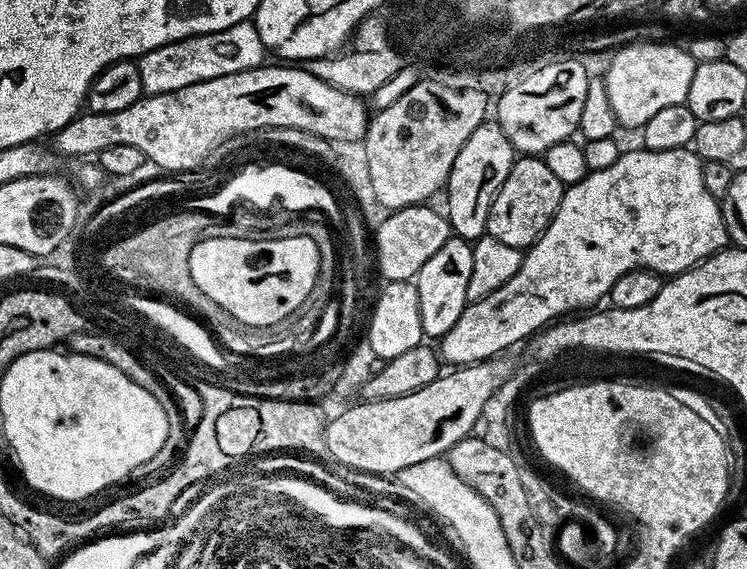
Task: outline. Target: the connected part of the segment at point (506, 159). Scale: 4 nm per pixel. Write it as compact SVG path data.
M485 122L464 139L462 150L458 150L450 160L446 177L448 188L448 210L446 217L451 231L459 239L475 242L488 231L488 219L494 198L506 182L506 174L510 174L512 163L518 158L518 153L512 147L510 138L495 122Z

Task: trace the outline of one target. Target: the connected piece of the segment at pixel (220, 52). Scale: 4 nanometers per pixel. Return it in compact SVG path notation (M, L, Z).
M245 22L226 30L187 36L184 40L158 46L139 57L138 63L145 93L157 96L206 82L210 78L222 78L226 74L238 74L242 70L261 67L265 63L264 55L266 49L255 23Z

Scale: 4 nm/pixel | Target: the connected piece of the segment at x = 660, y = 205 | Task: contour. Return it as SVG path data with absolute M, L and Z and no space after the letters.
M643 146L637 148L637 152L621 151L618 162L614 162L614 166L606 166L606 170L589 172L577 184L569 184L565 187L564 197L560 199L560 205L554 218L548 223L544 233L523 253L518 266L518 274L514 274L514 278L510 278L510 282L498 286L498 290L486 294L486 298L465 304L458 322L454 322L454 326L450 326L447 334L439 337L438 356L443 363L445 360L448 366L467 366L483 360L492 360L499 352L504 352L507 348L522 343L527 336L535 337L545 326L567 317L569 314L576 314L581 310L588 310L599 305L607 297L610 286L614 286L614 282L618 282L618 278L622 278L622 274L630 274L630 270L645 268L651 272L659 272L665 278L671 278L684 272L687 268L693 268L694 265L702 263L706 257L712 256L716 252L723 252L725 248L729 247L728 227L724 225L721 201L714 199L710 190L706 190L706 182L702 182L704 161L696 155L695 151L691 147L678 150L650 150Z

